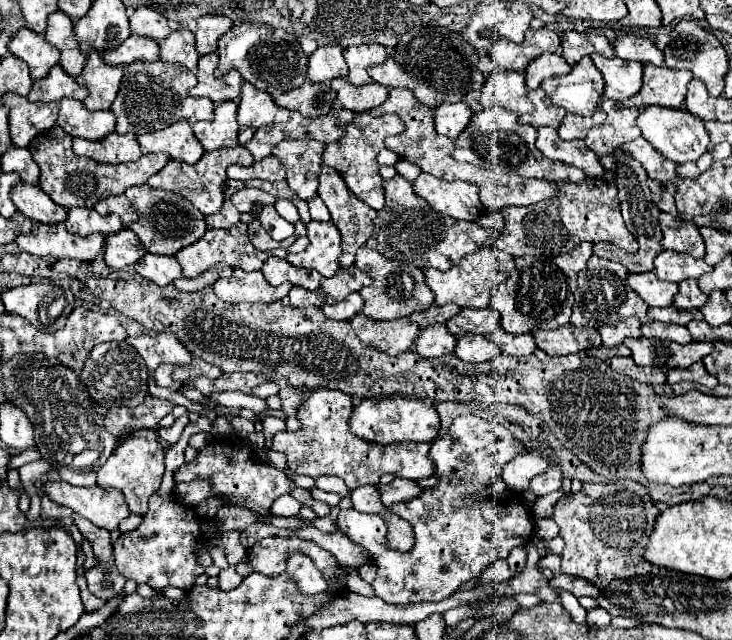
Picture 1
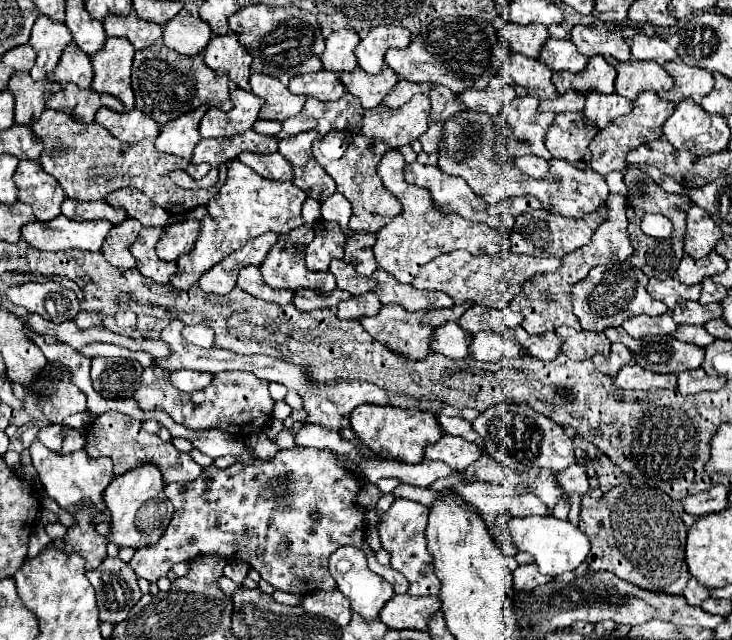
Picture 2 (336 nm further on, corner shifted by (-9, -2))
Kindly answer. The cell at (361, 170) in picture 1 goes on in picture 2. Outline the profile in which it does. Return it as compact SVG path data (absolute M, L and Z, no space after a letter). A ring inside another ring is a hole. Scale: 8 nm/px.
M389 149L387 155L383 155L381 163L377 165L377 175L381 177L385 189L391 191L401 201L401 207L403 207L401 213L391 221L391 225L383 227L377 233L373 253L381 269L393 273L395 279L403 283L411 283L415 275L419 273L419 269L441 253L465 249L471 255L493 255L507 249L507 239L503 239L499 231L487 225L471 223L459 215L443 215L441 211L433 209L429 191L405 183L403 167L405 167L403 155L397 149Z

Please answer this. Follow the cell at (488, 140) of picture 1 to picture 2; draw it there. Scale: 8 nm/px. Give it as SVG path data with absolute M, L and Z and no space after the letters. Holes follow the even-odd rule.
M531 95L517 97L503 107L497 119L501 125L513 129L513 135L509 137L507 147L503 151L497 151L497 155L503 155L507 159L517 159L523 155L537 155L547 161L553 159L553 155L543 143L543 137L547 133L547 127L553 123L555 115L539 113L537 107L539 101Z

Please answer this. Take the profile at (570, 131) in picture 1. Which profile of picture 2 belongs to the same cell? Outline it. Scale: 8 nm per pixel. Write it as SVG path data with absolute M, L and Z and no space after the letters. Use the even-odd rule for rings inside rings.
M589 93L585 109L583 109L585 125L597 127L601 131L603 127L611 125L613 119L617 119L621 115L629 115L631 107L633 107L633 103L629 99L623 99L617 93L611 93L611 95Z

